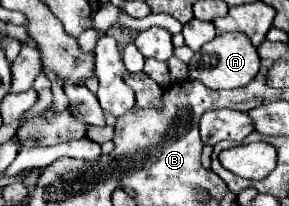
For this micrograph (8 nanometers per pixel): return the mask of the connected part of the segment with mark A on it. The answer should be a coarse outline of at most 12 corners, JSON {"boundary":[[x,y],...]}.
{"boundary":[[244,33],[216,35],[188,61],[208,89],[244,87],[260,55]]}

